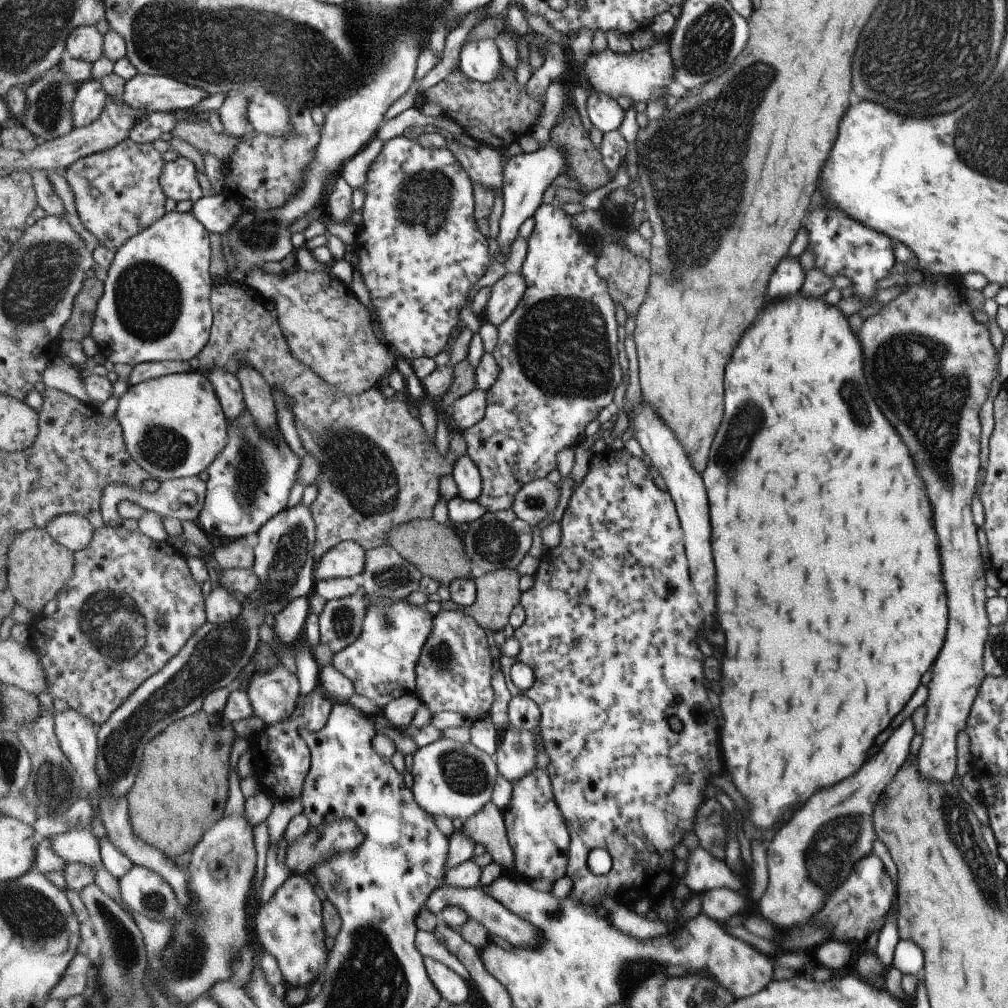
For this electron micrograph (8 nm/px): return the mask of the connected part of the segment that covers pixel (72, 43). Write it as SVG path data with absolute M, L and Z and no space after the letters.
M95 25L77 27L67 41L67 56L91 65L97 63L104 58L104 36Z

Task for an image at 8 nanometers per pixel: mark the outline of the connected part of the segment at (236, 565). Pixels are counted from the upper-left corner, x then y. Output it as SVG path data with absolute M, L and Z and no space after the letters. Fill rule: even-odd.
M245 537L236 539L228 545L217 547L212 556L216 567L223 571L231 569L251 570L256 561L255 549L245 540Z

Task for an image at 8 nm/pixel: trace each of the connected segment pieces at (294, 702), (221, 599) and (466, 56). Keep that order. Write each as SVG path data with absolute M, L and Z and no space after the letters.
M281 664L267 671L255 672L246 691L252 700L255 716L261 718L267 726L274 725L286 721L296 711L300 699L299 677Z
M217 587L206 598L206 613L209 623L227 625L239 618L243 605L239 604L227 590Z
M496 39L468 40L460 47L458 69L474 81L493 82L504 69Z

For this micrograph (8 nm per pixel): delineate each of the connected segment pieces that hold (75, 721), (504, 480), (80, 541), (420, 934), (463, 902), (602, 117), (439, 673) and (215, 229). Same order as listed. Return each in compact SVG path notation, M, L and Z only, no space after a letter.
M73 708L55 714L56 735L63 752L79 774L93 774L98 768L98 726Z
M554 195L551 204L539 206L539 210L533 214L533 218L535 218L534 234L527 240L527 255L520 270L527 283L525 296L523 296L522 303L518 306L518 310L505 323L499 326L498 345L493 352L493 356L498 360L501 374L499 374L497 382L487 392L488 407L485 418L469 430L463 432L467 443L467 453L471 455L475 464L479 467L483 479L483 492L476 501L480 502L492 513L512 509L517 493L523 486L537 479L546 479L551 472L557 471L557 466L559 466L557 464L557 456L559 456L559 452L574 448L582 442L586 436L585 428L589 426L589 422L595 420L601 414L601 410L605 410L605 408L612 409L615 390L623 382L623 370L621 370L621 364L619 364L619 348L617 348L617 342L619 342L617 328L619 326L617 326L617 314L615 314L615 301L611 298L606 280L599 276L597 254L588 249L583 240L581 243L579 235L583 239L584 234L573 230L570 216L565 214L565 212L561 212L560 206L561 204L557 202Z
M78 514L58 516L46 529L51 536L74 553L87 548L95 532L91 522L87 521L87 517Z
M417 930L415 934L415 944L423 956L443 961L443 964L449 965L455 972L458 972L469 983L474 982L472 974L467 967L453 954L441 941L437 941L433 933L424 930Z
M444 882L435 892L427 899L426 907L440 916L443 909L448 905L460 906L469 913L470 918L474 918L482 922L491 932L492 935L504 938L509 941L517 949L527 949L529 946L535 946L539 942L539 932L535 930L535 926L527 924L527 919L518 917L515 913L508 911L495 897L488 895L484 888L477 886L468 889L452 887Z
M592 90L586 100L586 113L593 126L603 134L621 128L626 108L608 94Z
M441 610L434 616L434 632L427 639L416 666L415 692L433 716L451 711L476 721L489 715L494 703L494 660L485 631L475 617L464 610Z
M225 195L201 197L191 209L210 233L224 236L235 225L245 209L234 198Z

